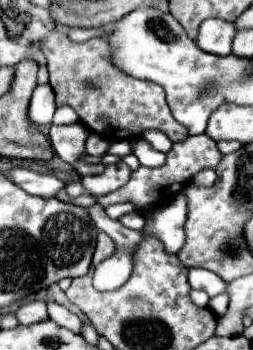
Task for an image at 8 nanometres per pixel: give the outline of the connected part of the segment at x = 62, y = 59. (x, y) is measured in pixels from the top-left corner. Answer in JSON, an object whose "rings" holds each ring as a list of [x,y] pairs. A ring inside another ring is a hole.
{"rings":[[[32,19],[30,27],[30,43],[38,43],[42,39],[42,53],[46,57],[46,67],[50,73],[50,85],[56,93],[56,105],[72,107],[88,129],[100,133],[110,141],[120,139],[136,139],[148,129],[164,131],[170,141],[186,139],[186,129],[174,121],[164,89],[151,81],[130,77],[122,73],[110,61],[110,45],[102,37],[94,37],[84,43],[74,43],[66,33],[46,27],[42,21]]]}

